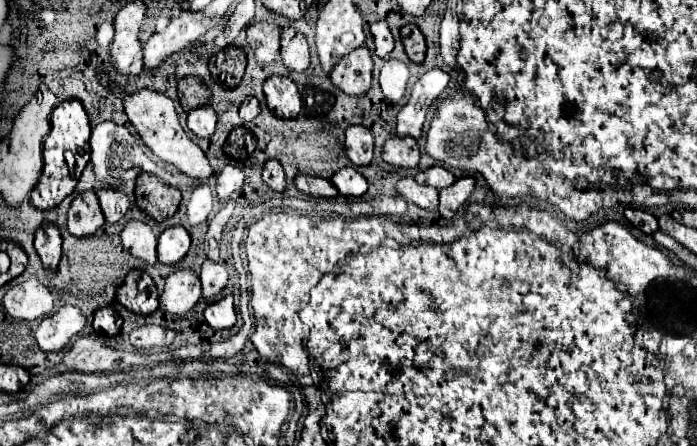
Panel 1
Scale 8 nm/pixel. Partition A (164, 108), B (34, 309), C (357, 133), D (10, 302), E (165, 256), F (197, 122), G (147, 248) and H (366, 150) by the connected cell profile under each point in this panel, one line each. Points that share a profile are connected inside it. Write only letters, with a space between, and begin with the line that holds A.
A
B D
C H
E
F
G

